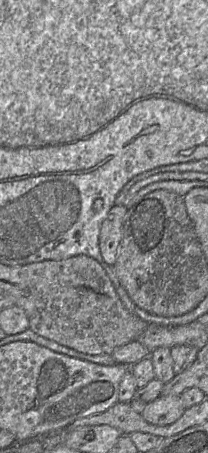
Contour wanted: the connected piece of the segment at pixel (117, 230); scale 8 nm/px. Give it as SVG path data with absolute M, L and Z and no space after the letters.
M114 205L102 222L99 233L99 249L104 261L113 266L123 236L123 221L128 208Z

